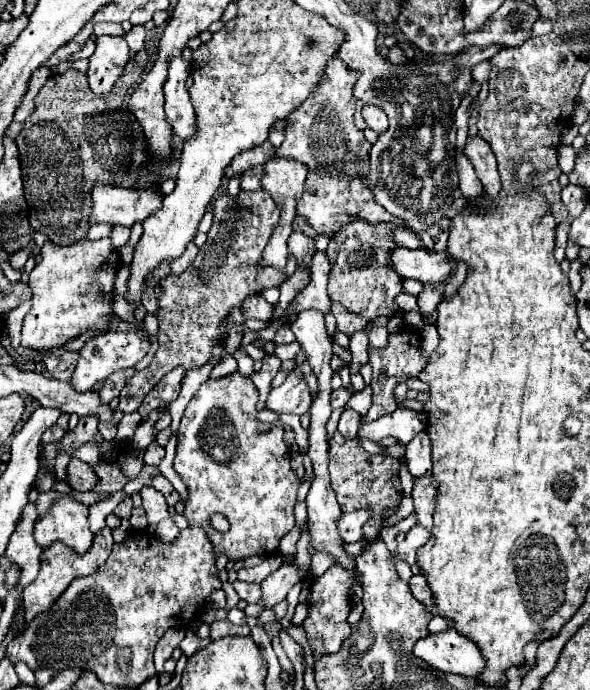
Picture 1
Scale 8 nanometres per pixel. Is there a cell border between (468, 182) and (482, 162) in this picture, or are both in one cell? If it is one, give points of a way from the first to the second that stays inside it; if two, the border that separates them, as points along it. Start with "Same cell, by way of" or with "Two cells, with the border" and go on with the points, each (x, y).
Two cells, with the border (464, 152), (471, 161), (479, 180), (482, 182), (484, 197)

